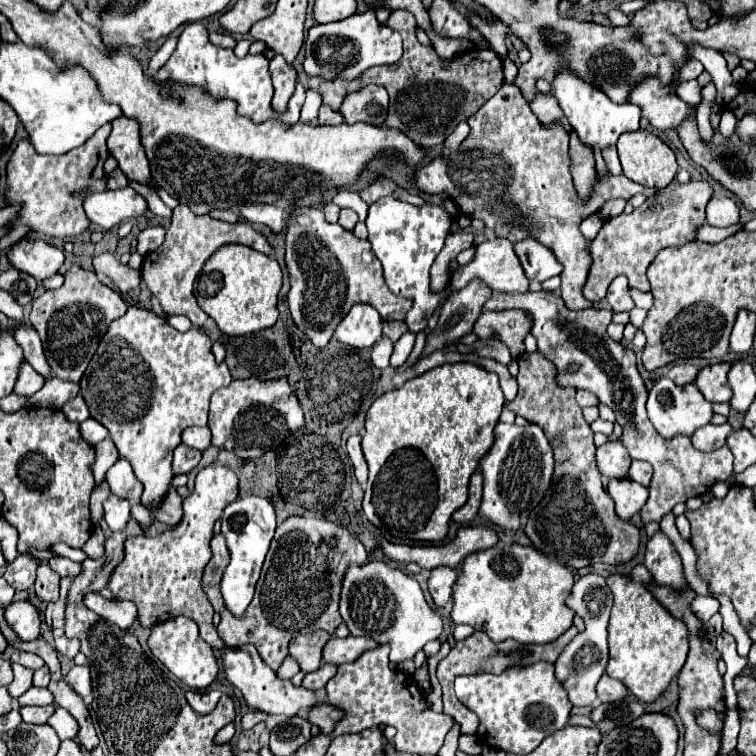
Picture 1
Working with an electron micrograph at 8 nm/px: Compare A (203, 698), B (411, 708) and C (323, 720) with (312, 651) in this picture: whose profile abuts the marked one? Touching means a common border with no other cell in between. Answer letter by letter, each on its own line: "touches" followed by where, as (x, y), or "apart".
A: apart
B: apart
C: apart

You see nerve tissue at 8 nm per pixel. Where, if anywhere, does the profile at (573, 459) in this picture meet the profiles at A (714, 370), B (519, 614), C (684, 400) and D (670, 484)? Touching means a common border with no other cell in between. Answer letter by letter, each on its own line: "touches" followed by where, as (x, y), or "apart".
A: apart
B: touches (551, 558)
C: apart
D: touches (555, 371)

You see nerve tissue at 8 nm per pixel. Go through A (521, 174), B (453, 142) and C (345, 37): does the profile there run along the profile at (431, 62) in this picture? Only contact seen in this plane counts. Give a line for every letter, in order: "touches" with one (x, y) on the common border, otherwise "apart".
A: touches (485, 102)
B: touches (452, 131)
C: touches (372, 66)

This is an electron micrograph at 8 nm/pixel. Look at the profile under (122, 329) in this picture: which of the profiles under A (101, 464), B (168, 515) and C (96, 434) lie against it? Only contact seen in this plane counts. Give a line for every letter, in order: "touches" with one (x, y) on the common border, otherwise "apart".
A: touches (115, 445)
B: touches (163, 500)
C: touches (101, 424)

